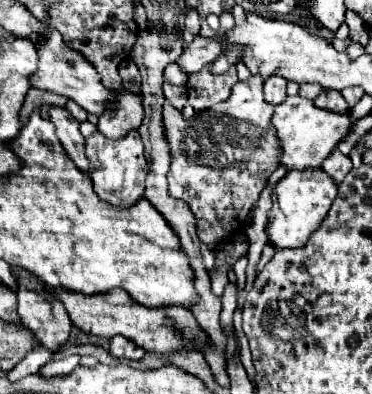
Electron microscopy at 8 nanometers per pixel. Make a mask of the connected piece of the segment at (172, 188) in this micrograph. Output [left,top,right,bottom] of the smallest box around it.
[167,75,277,249]

